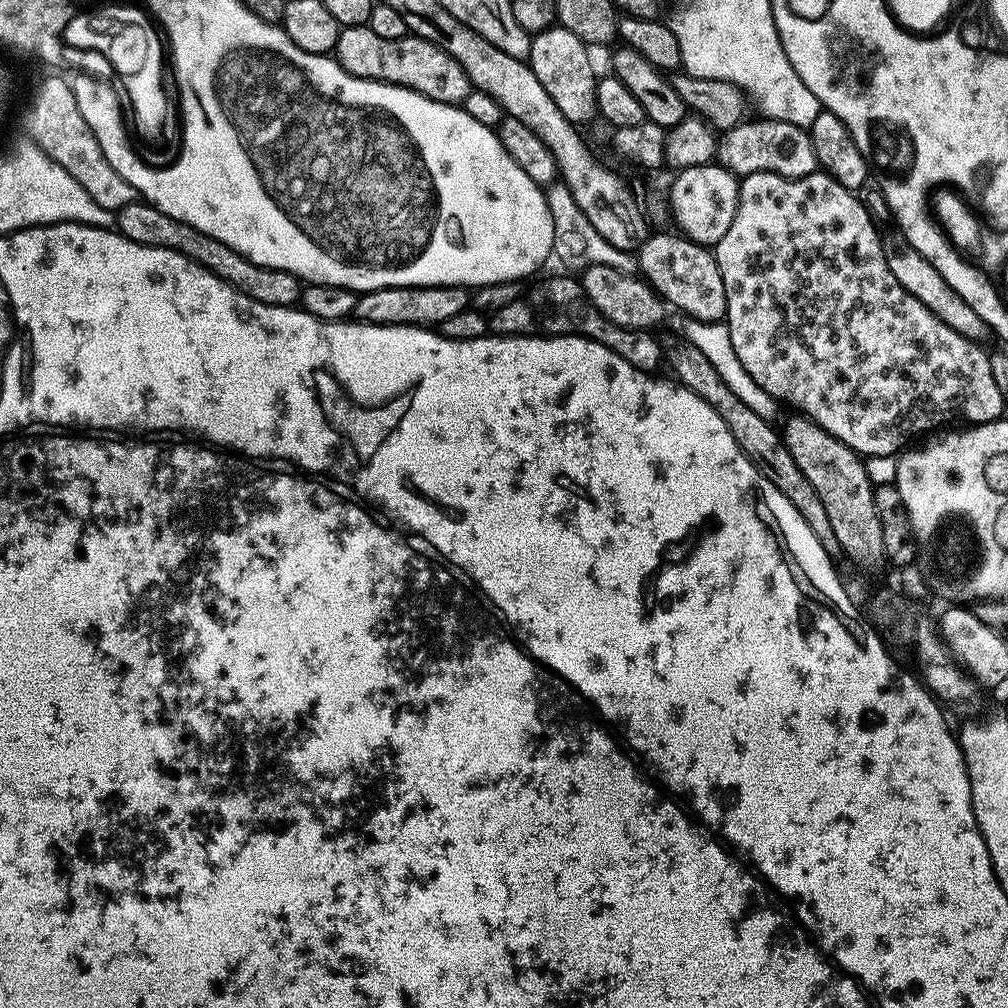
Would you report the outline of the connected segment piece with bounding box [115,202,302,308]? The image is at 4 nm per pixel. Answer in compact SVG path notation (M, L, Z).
M137 202L122 206L116 213L115 227L123 236L134 242L155 248L169 248L190 258L195 264L201 264L206 270L210 270L215 276L237 288L242 294L254 298L254 302L262 302L266 306L291 308L299 301L302 281L294 274L286 270L258 266L242 254L230 250L230 246L194 230L194 226L186 226L186 222L170 218L170 214L162 214L162 210L158 210L150 203Z

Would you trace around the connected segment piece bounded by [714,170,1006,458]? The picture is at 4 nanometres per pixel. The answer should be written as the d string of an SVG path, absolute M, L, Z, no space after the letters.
M815 170L808 176L792 179L778 173L752 173L743 177L739 185L740 197L734 222L730 222L730 230L726 230L726 234L722 234L722 238L714 245L714 255L722 274L722 286L726 286L726 323L730 330L730 346L734 346L738 362L746 366L746 374L750 374L750 378L754 378L754 382L758 382L758 386L762 386L766 394L770 394L781 405L789 404L796 408L792 410L809 418L864 458L876 455L896 456L911 436L928 432L939 424L948 424L951 420L968 420L964 422L969 425L988 424L1005 415L1006 401L990 372L989 353L983 352L980 349L983 347L977 341L967 340L962 334L950 330L950 326L930 314L930 310L926 310L926 306L922 306L918 298L902 290L898 278L894 278L894 274L890 274L890 266L886 266L881 233L876 233L876 224L872 221L867 206L856 197L859 195L853 189L842 186L823 170Z

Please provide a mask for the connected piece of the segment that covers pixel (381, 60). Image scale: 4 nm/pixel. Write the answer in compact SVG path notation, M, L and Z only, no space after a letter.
M367 24L341 28L334 49L334 58L351 76L367 80L381 80L383 84L397 84L409 88L434 102L444 104L444 56L446 50L411 34L395 40L374 34Z

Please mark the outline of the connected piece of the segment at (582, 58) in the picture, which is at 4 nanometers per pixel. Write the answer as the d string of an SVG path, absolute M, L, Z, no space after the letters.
M559 26L546 29L545 32L537 32L532 36L532 55L530 66L542 82L546 94L554 98L554 106L566 114L566 118L574 125L584 126L587 120L596 120L596 81L598 72L592 69L592 60L588 57L589 45L583 44L570 30Z

